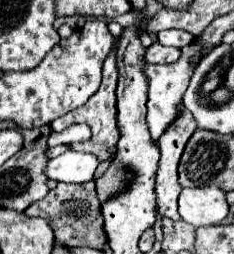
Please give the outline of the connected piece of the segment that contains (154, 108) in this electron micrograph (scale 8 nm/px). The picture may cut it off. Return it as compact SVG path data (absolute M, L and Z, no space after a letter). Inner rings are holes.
M190 43L182 49L182 55L178 61L174 63L168 63L168 65L152 65L152 63L146 63L144 65L144 73L148 77L148 115L146 115L146 121L148 121L148 127L150 127L150 135L152 135L152 141L158 141L160 135L180 117L180 107L182 107L182 95L190 83L190 77L196 69L196 59L202 55L202 45L200 43Z

